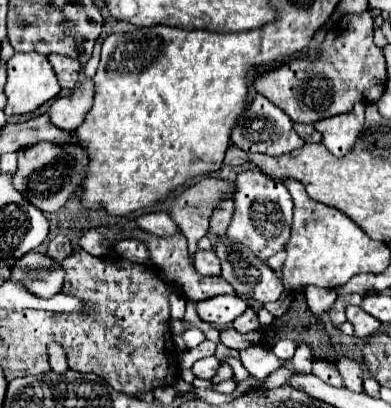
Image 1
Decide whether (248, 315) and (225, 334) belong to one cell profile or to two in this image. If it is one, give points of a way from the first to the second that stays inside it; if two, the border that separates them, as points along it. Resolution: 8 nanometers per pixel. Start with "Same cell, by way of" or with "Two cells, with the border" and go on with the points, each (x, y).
Two cells, with the border (231, 325), (236, 331), (238, 331), (238, 333), (243, 334), (250, 333), (250, 331), (255, 331), (256, 329), (261, 328)

